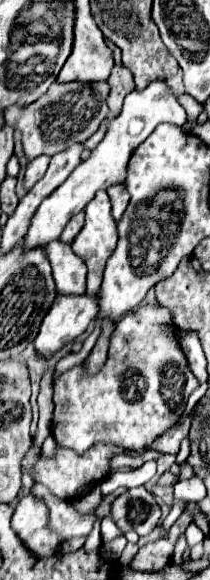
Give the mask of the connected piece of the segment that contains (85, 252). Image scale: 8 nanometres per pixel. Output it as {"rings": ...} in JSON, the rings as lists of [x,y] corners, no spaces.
{"rings":[[[98,191],[86,205],[86,223],[72,241],[72,251],[88,265],[88,291],[96,295],[102,283],[106,259],[116,247],[116,223],[110,215],[110,199],[106,191]]]}

